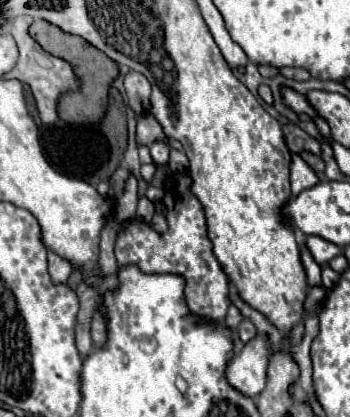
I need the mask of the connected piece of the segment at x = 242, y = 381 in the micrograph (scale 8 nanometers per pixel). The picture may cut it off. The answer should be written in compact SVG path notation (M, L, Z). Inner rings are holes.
M257 334L245 344L245 348L235 354L227 366L227 380L233 388L245 396L257 396L265 388L267 364L269 364L269 344L267 336Z

